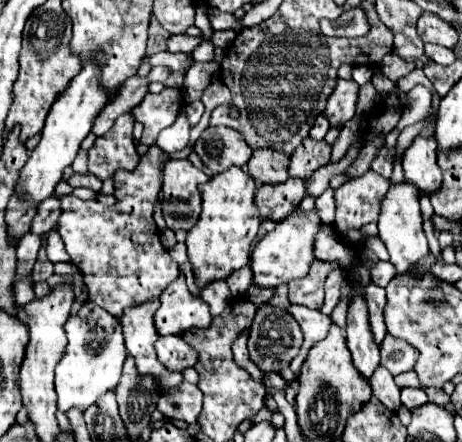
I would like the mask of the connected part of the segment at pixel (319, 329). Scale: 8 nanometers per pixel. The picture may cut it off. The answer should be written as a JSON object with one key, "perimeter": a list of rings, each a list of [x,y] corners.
{"perimeter":[[[289,305],[287,311],[289,311],[289,315],[293,315],[297,319],[299,327],[301,327],[301,331],[305,335],[305,341],[301,345],[301,353],[289,365],[293,373],[299,373],[301,363],[305,361],[309,347],[313,347],[317,341],[321,341],[327,335],[327,331],[331,327],[331,321],[329,321],[331,317],[323,315],[321,311],[313,311],[309,307],[301,307],[301,305]]]}

